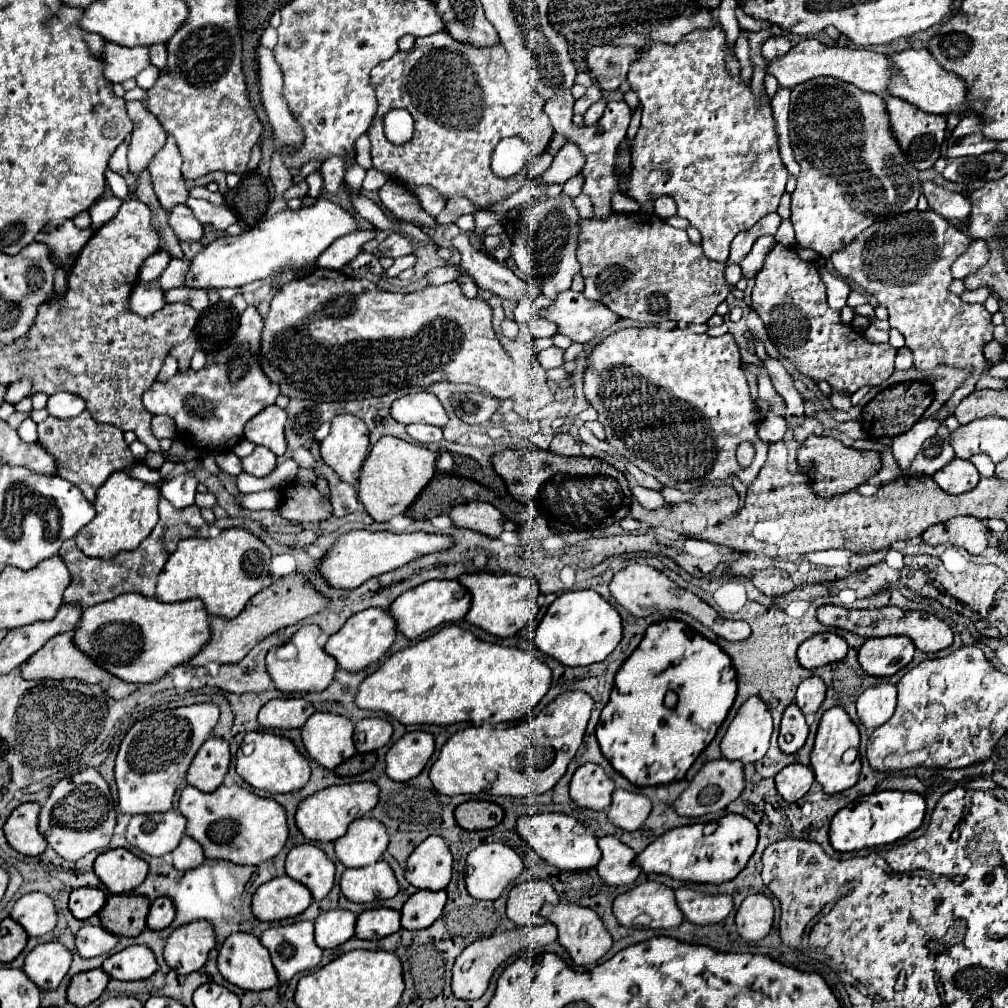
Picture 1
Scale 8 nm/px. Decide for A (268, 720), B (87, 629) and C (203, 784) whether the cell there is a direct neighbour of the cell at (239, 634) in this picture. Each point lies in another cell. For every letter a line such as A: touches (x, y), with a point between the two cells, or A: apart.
A: apart
B: touches (206, 644)
C: apart

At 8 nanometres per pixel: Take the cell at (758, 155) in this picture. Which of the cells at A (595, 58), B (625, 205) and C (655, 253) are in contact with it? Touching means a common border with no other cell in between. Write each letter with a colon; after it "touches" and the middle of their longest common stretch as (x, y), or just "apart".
A: touches (632, 64)
B: touches (633, 198)
C: touches (708, 257)

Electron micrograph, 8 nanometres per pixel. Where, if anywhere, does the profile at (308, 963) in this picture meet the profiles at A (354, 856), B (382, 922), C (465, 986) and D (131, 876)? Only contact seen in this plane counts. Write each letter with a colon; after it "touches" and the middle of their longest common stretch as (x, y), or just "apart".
A: apart
B: apart
C: apart
D: apart

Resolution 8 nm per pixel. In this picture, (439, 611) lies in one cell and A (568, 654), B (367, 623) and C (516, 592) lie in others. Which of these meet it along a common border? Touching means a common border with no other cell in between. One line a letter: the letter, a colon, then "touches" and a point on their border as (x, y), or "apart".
A: apart
B: touches (394, 619)
C: touches (469, 594)

